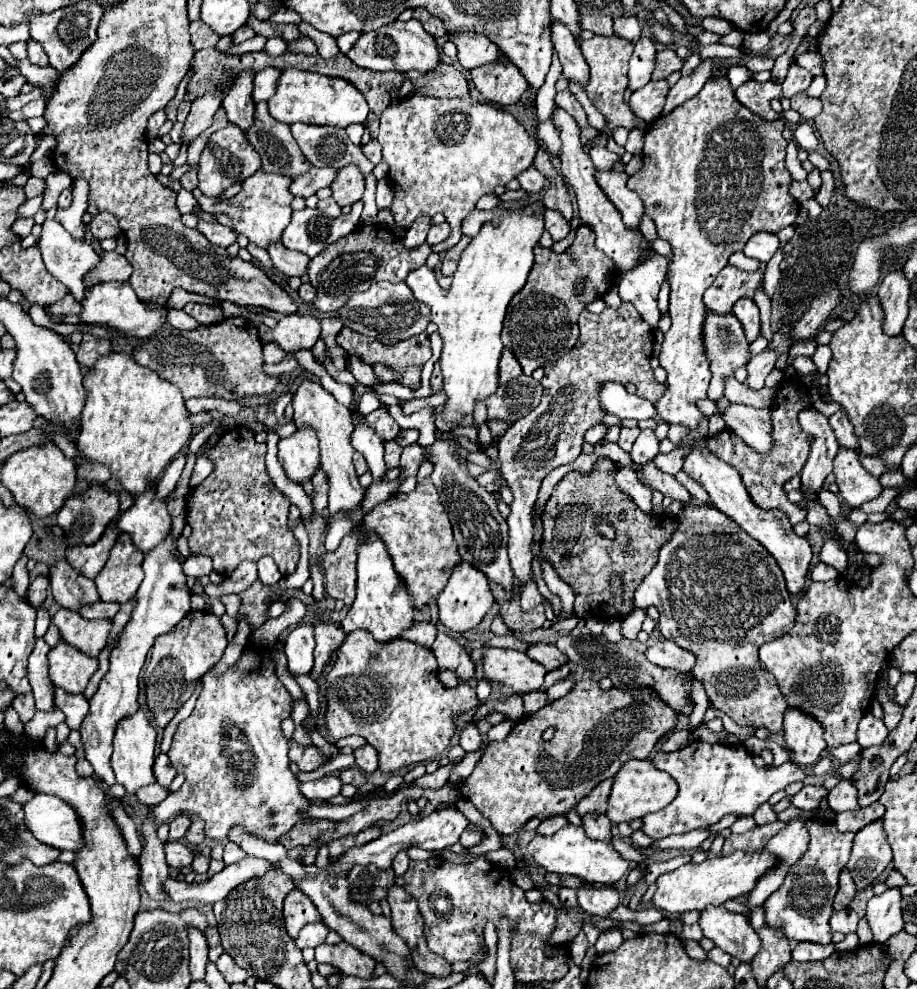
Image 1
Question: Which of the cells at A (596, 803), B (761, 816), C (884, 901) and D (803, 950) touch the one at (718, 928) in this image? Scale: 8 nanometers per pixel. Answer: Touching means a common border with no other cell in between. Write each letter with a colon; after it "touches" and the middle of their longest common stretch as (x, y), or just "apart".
A: apart
B: apart
C: apart
D: apart

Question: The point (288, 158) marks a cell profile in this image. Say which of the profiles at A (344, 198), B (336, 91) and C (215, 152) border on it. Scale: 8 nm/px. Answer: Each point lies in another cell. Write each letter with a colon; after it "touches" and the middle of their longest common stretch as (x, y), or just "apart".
A: apart
B: touches (274, 117)
C: touches (254, 148)

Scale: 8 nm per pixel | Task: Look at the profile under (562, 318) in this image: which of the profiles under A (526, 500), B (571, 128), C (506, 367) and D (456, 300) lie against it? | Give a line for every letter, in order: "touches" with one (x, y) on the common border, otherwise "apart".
A: touches (576, 343)
B: touches (600, 249)
C: touches (515, 357)
D: touches (515, 294)

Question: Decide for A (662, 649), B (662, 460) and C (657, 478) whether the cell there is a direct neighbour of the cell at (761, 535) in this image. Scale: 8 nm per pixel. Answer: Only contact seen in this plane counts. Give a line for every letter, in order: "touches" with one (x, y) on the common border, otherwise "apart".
A: apart
B: touches (687, 454)
C: touches (729, 518)

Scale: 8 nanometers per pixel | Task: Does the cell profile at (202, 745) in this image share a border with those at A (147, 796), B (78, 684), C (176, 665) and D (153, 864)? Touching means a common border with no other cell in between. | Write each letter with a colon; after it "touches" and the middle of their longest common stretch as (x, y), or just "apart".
A: touches (159, 802)
B: apart
C: touches (204, 673)
D: touches (154, 819)

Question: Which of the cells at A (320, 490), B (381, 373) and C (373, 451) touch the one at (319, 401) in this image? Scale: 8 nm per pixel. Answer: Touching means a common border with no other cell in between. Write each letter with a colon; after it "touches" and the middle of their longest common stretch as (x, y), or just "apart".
A: touches (328, 483)
B: apart
C: touches (351, 434)

